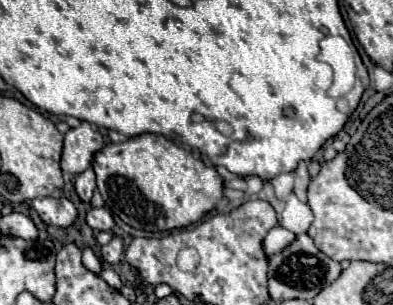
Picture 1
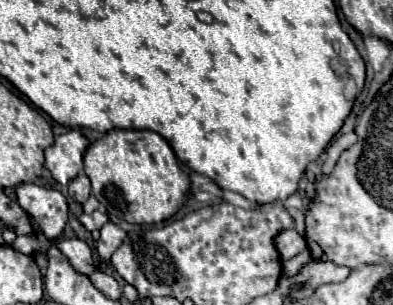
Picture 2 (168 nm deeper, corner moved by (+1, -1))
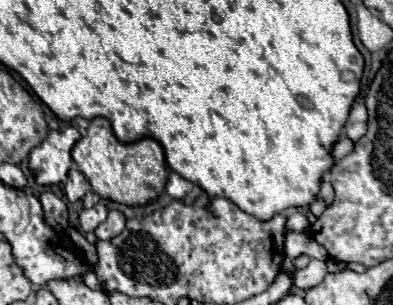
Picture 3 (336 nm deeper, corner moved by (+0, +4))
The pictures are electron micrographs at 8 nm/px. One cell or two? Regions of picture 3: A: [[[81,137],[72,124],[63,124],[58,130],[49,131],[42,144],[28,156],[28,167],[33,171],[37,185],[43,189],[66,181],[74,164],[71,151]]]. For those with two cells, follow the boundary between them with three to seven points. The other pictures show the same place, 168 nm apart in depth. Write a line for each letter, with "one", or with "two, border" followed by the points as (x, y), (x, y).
A: one

